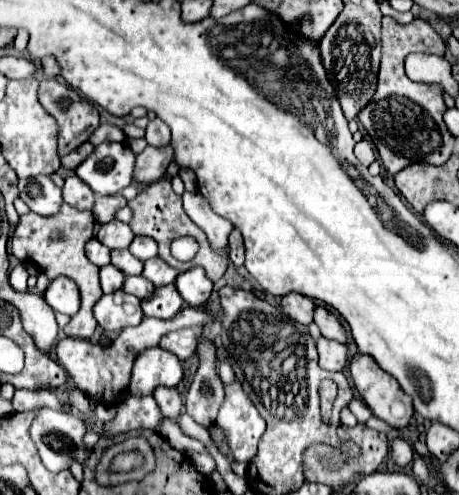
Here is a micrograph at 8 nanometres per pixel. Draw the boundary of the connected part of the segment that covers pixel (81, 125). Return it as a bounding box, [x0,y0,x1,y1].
[37,79,99,155]

